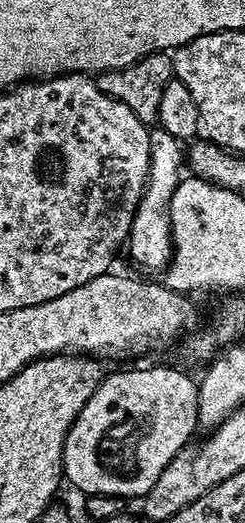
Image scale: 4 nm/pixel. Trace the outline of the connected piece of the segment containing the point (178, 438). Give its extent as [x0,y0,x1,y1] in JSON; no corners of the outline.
[61,366,198,500]

